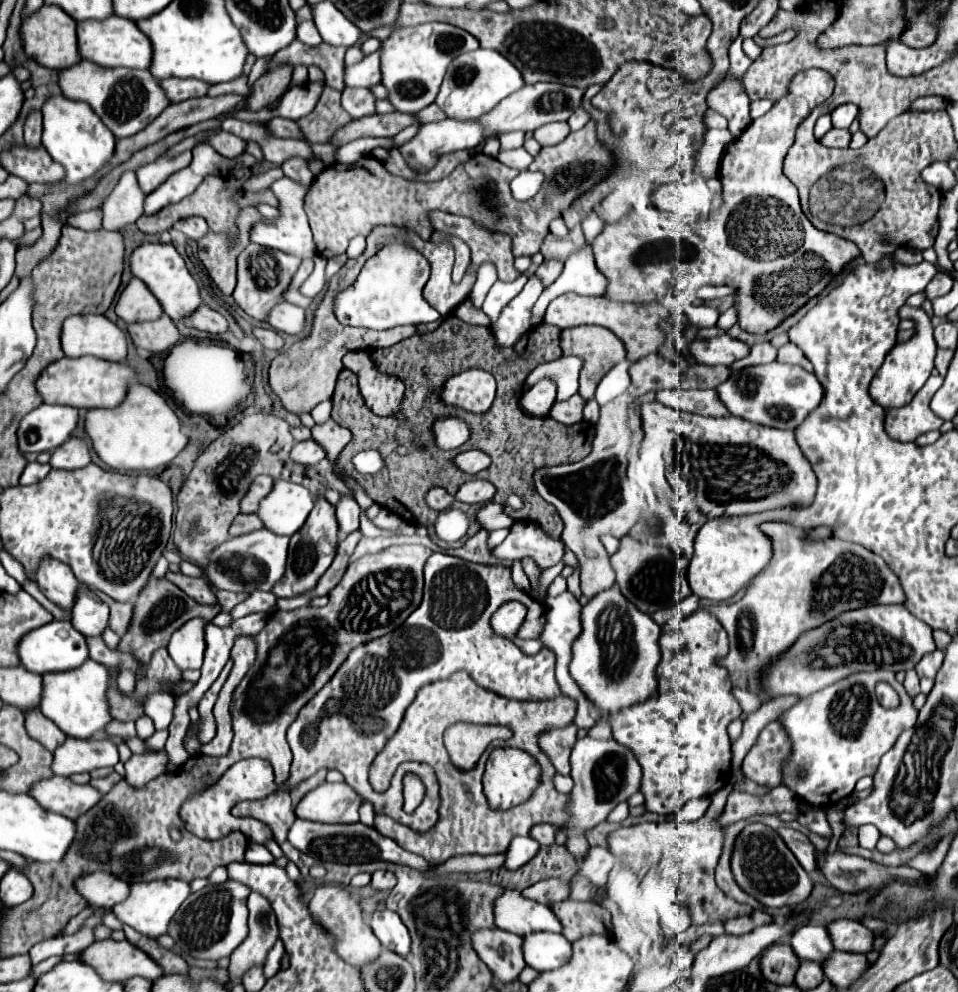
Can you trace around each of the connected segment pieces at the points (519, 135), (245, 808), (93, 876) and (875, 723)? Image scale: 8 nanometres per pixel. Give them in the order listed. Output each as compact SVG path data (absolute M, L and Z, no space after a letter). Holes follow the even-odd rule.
M514 131L508 135L500 137L500 149L518 149L524 143L524 133L522 131Z
M283 786L279 787L281 790L262 800L242 801L242 803L234 805L234 809L232 809L234 817L254 817L254 819L270 825L278 845L286 841L288 827L296 819L294 811L292 811L290 795L286 793Z
M94 871L76 879L76 891L84 895L86 903L92 907L110 909L114 903L120 903L128 895L128 883L116 879L116 875L108 871Z
M890 671L854 673L812 693L778 717L790 739L790 755L782 761L782 785L808 805L830 807L842 801L854 791L860 777L876 773L880 757L892 749L902 731L916 725L916 717L918 711L912 707L912 699ZM880 681L890 683L900 695L896 709L886 709L878 703L874 687ZM800 767L806 769L806 777L792 777Z

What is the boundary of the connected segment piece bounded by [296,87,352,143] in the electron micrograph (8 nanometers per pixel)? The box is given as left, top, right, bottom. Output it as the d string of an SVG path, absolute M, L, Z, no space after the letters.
M324 87L324 93L318 99L314 111L306 117L300 117L296 123L300 123L298 127L308 141L326 143L332 137L332 131L336 131L336 127L342 127L348 121L352 121L352 117L342 109L340 93Z

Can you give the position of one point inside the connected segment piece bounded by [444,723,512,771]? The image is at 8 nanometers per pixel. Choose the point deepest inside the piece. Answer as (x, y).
(465, 742)

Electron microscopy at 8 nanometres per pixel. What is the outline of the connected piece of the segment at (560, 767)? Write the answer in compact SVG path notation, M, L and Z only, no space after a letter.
M572 723L566 729L556 729L556 731L548 731L540 737L540 747L542 751L550 757L552 765L556 767L556 771L560 775L570 775L570 749L576 743L576 733L578 727Z

